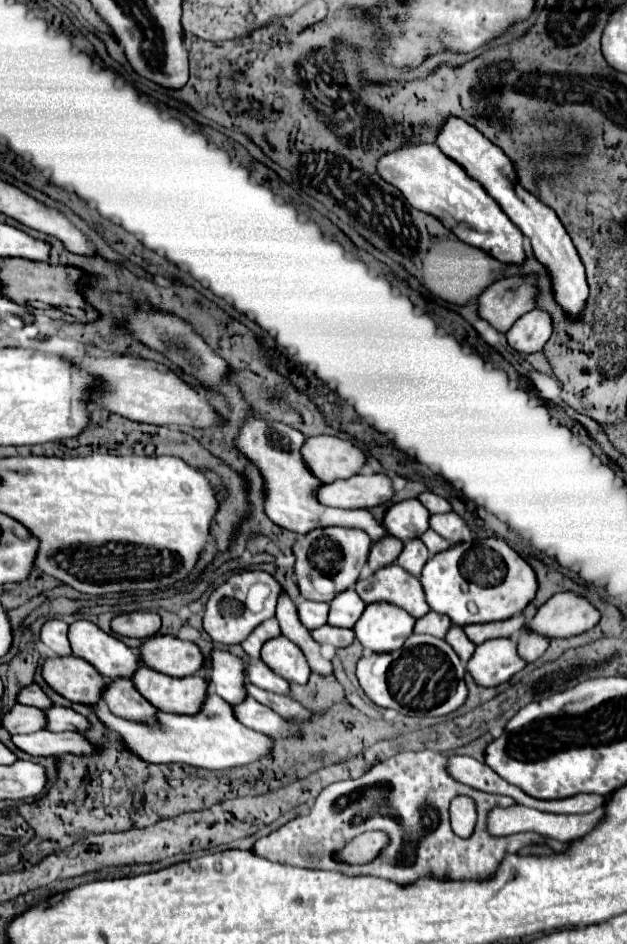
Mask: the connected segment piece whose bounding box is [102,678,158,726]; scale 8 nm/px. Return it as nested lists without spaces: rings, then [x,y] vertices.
[[[112,680],[104,690],[102,700],[118,718],[128,718],[130,722],[152,722],[152,726],[156,726],[154,714],[158,710],[142,698],[142,694],[134,688],[132,680]]]

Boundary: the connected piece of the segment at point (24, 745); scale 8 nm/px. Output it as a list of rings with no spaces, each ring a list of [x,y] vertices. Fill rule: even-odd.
[[[34,732],[34,734],[22,734],[12,738],[14,744],[24,750],[30,756],[64,756],[64,754],[76,754],[76,756],[88,756],[96,754],[100,746],[92,746],[88,738],[84,738],[80,732]]]

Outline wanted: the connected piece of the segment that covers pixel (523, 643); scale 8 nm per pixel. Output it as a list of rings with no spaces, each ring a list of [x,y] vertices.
[[[520,630],[520,636],[518,636],[518,652],[520,652],[520,658],[524,658],[524,662],[536,662],[548,648],[548,638],[542,638],[538,634],[532,634],[528,630]]]

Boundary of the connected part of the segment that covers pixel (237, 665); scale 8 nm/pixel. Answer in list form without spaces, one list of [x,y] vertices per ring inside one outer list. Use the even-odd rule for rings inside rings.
[[[214,650],[210,666],[212,666],[212,686],[218,696],[222,696],[230,704],[242,702],[248,696],[246,674],[244,674],[246,664],[238,656]]]

